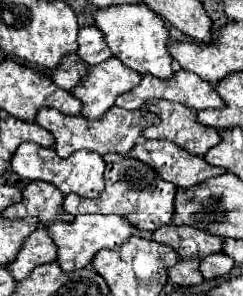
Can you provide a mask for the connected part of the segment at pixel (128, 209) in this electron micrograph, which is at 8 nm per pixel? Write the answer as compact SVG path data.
M122 157L122 159L106 165L104 181L106 181L104 191L96 199L80 199L78 195L66 195L64 205L62 205L64 211L72 213L72 215L116 213L116 215L126 217L136 229L142 229L142 231L154 231L156 227L170 223L172 211L174 211L176 187L172 183L166 183L160 177L156 177L152 167L138 163L136 159L130 159L130 157Z

